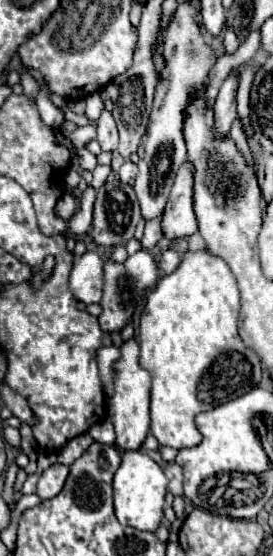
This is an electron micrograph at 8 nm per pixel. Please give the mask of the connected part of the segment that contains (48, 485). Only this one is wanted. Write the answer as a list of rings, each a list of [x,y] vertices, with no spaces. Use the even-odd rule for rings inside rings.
[[[51,465],[49,469],[43,471],[39,483],[37,483],[37,495],[41,499],[51,499],[55,497],[61,489],[63,489],[63,483],[69,475],[69,467],[67,465]]]

